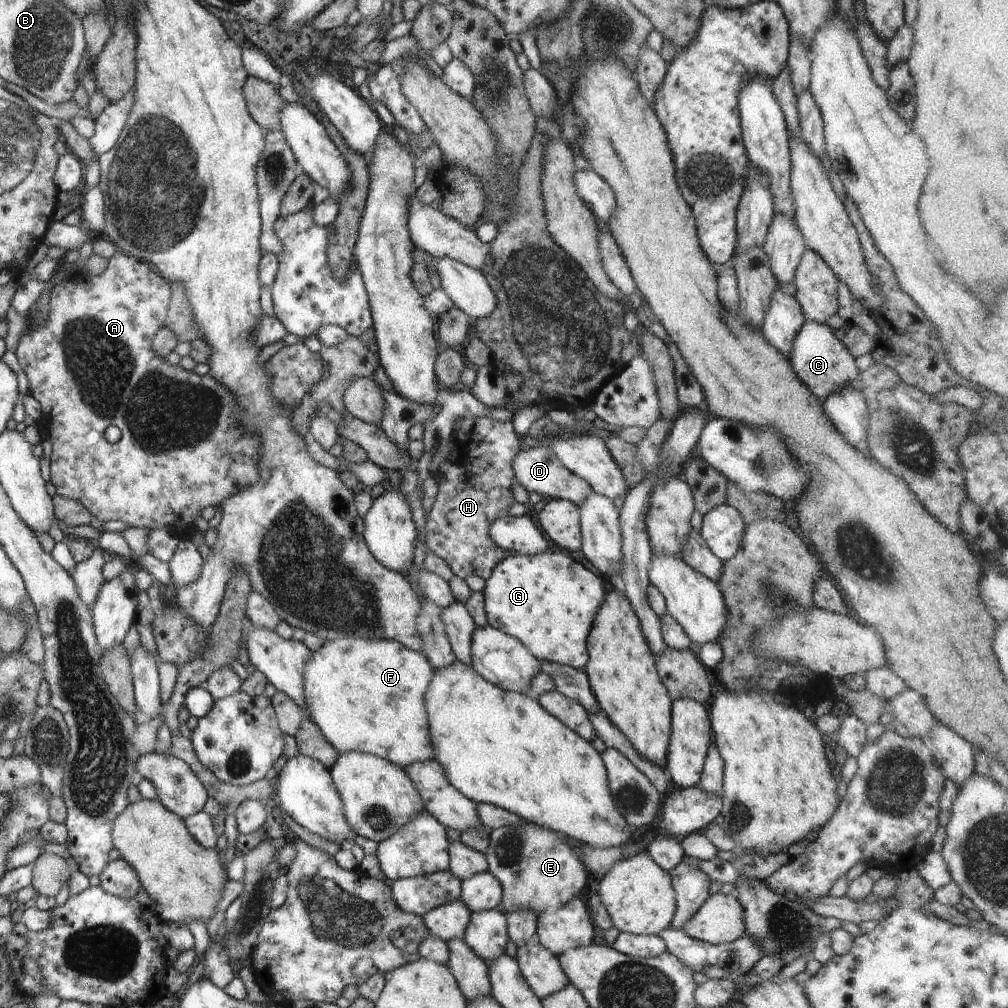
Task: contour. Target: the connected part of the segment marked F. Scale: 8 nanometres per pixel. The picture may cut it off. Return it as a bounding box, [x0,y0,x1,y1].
[302,636,434,769]

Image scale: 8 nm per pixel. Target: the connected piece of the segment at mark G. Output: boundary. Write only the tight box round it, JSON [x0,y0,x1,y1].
[483,550,609,670]

